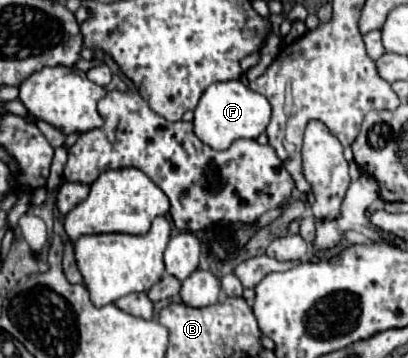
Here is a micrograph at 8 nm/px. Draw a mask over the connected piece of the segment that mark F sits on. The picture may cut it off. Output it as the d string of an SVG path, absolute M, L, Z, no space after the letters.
M225 81L217 85L209 85L195 109L195 133L197 137L209 145L211 149L227 149L237 139L257 139L271 119L271 105L261 95L251 91L241 81Z

